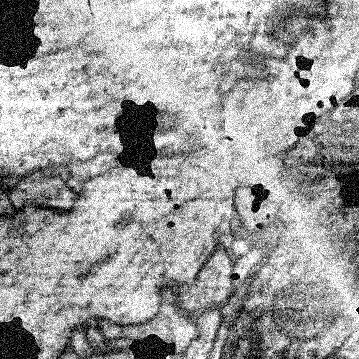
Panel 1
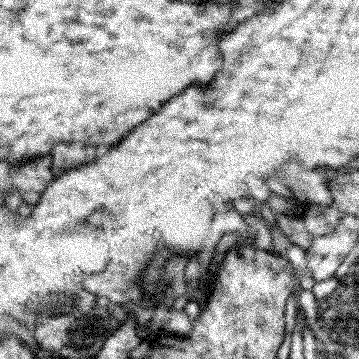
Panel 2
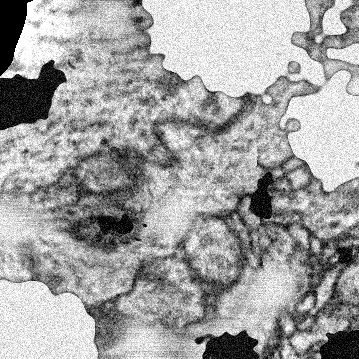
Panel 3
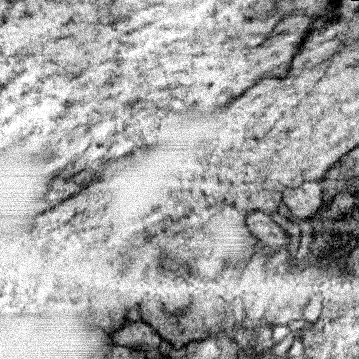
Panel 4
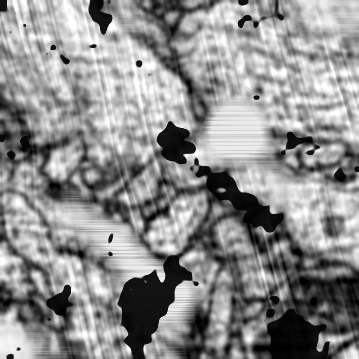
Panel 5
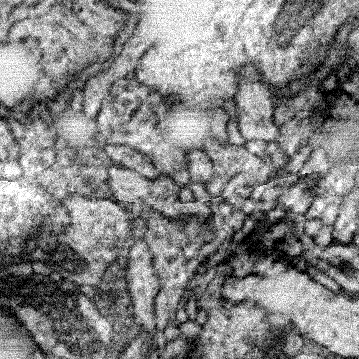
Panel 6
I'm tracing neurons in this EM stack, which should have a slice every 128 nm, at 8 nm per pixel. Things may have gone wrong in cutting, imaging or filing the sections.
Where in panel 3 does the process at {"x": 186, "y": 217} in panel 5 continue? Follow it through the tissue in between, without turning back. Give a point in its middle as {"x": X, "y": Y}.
{"x": 213, "y": 250}

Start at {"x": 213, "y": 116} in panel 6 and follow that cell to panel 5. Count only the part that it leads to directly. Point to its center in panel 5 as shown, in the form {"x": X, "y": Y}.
{"x": 92, "y": 176}

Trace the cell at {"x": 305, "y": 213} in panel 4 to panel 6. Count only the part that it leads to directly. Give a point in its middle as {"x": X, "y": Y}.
{"x": 254, "y": 103}

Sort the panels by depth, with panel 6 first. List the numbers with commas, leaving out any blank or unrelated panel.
6, 5, 2, 3, 4, 1

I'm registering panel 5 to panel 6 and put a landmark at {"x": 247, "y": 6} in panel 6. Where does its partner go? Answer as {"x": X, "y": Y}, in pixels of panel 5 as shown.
{"x": 72, "y": 30}

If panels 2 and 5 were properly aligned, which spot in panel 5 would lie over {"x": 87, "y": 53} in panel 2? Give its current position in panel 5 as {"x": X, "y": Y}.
{"x": 275, "y": 62}

